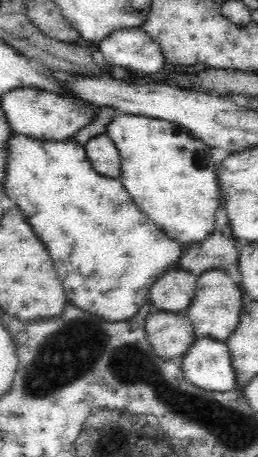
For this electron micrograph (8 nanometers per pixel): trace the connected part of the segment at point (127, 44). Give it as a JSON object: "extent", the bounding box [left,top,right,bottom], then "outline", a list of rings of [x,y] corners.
{"extent":[98,29,166,73],"outline":[[[122,29],[98,43],[107,64],[120,65],[134,73],[160,73],[166,64],[163,51],[146,32]]]}

